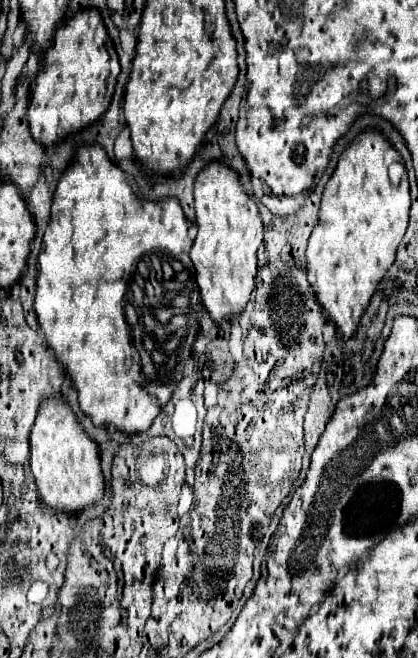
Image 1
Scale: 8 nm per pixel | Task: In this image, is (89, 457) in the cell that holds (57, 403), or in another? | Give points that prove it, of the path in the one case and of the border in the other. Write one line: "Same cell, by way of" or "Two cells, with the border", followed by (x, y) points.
Same cell, by way of (89, 455)

